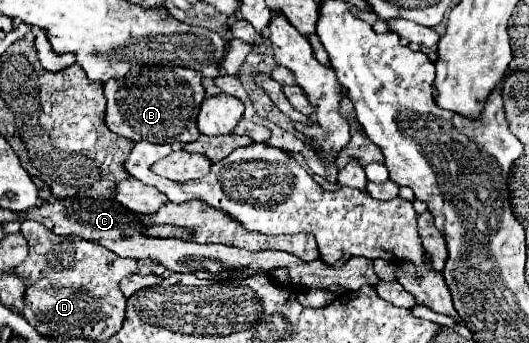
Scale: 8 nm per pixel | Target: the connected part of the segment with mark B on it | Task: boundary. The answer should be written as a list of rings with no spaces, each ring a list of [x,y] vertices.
[[[131,67],[121,79],[105,83],[107,111],[105,125],[131,141],[149,143],[191,143],[199,139],[197,115],[205,99],[203,77],[185,67]]]

